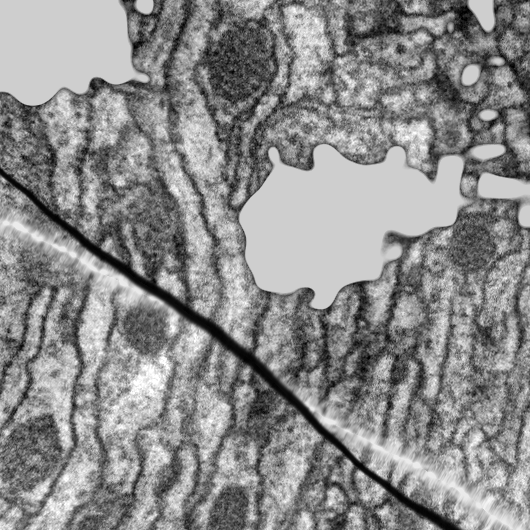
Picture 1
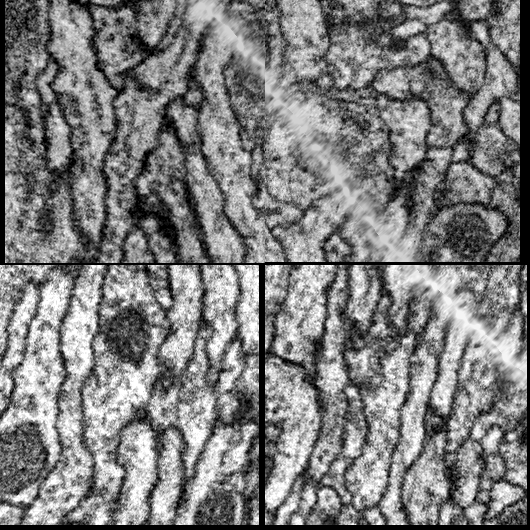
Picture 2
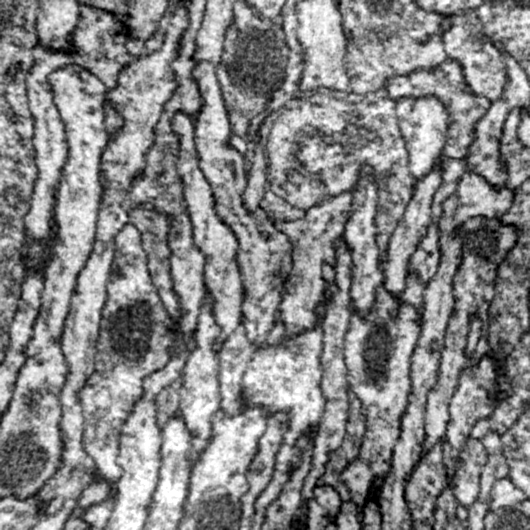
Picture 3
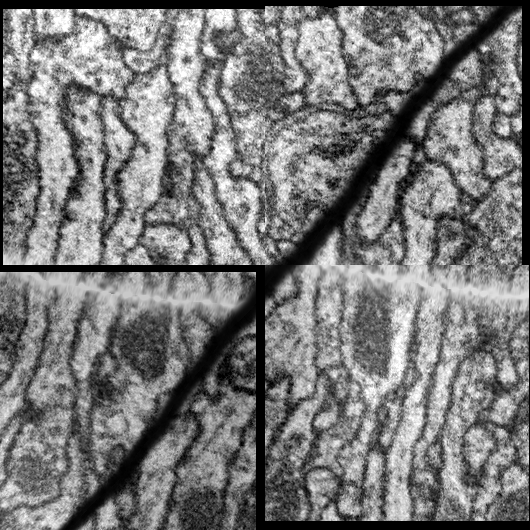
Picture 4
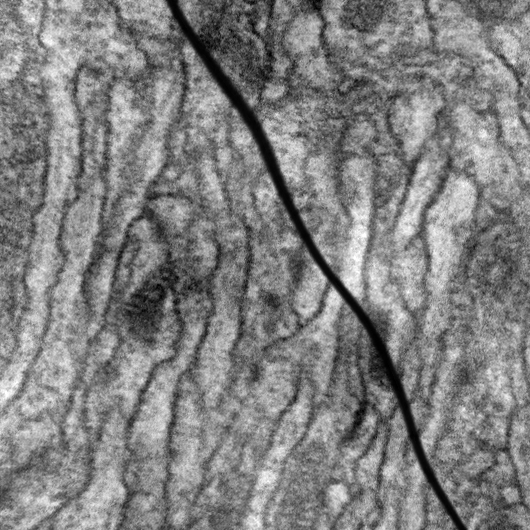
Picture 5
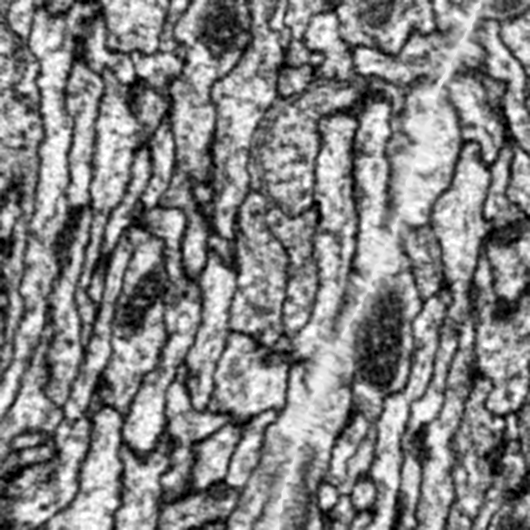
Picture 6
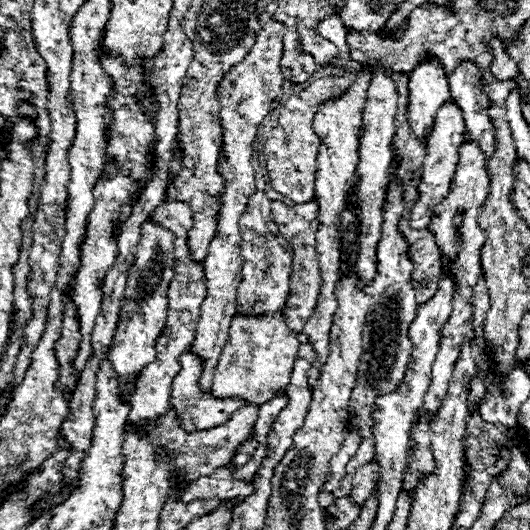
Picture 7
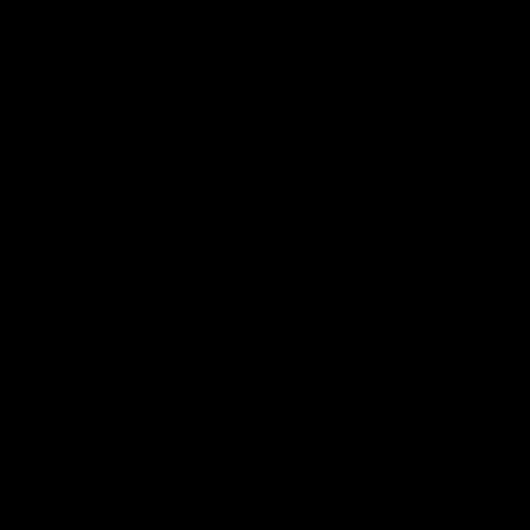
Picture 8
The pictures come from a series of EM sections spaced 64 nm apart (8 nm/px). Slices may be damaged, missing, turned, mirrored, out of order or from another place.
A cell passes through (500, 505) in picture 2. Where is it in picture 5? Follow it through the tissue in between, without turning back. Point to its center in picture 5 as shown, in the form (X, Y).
(512, 495)

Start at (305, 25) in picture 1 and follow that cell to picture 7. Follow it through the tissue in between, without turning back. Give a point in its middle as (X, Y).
(333, 28)

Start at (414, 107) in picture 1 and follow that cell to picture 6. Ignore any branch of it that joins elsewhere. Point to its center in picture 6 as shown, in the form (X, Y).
(424, 57)

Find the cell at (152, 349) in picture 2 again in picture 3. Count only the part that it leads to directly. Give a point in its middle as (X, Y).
(135, 337)

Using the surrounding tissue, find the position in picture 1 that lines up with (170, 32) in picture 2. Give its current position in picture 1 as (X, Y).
(148, 30)

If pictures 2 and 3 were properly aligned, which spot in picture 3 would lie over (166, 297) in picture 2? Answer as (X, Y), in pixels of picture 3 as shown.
(167, 297)

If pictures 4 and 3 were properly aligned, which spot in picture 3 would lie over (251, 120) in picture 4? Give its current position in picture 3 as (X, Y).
(244, 101)

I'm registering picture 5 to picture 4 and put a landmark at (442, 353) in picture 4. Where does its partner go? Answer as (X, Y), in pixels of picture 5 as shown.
(435, 376)

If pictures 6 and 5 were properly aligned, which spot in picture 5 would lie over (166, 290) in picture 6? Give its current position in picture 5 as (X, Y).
(178, 280)

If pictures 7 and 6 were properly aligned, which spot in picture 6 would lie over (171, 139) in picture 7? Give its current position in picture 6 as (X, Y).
(169, 144)

